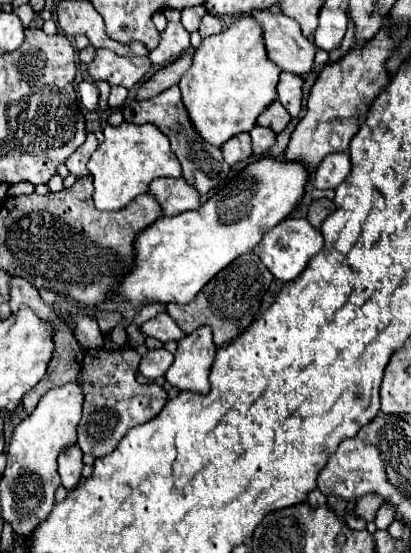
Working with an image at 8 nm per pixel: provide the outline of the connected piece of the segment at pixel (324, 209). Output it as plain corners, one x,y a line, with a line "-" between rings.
320,198
320,200
312,200
312,202
310,202
310,206
308,206
308,210
306,210
306,218
310,220
312,226
320,228
322,222
324,222
324,218
326,218
330,212
334,212
334,202
328,200
328,198

